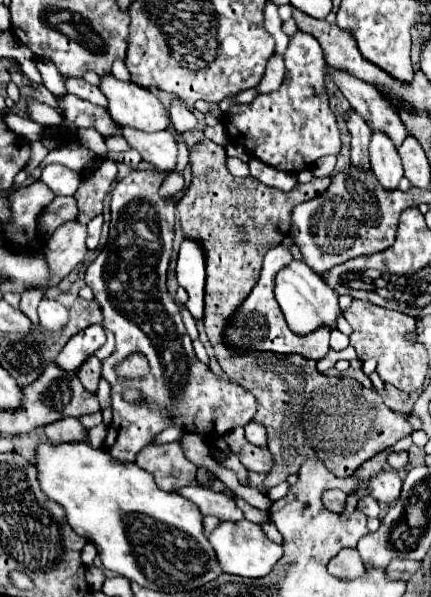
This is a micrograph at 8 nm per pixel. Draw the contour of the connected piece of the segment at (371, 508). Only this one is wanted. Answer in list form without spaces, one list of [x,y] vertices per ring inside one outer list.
[[[365,496],[365,498],[359,500],[357,510],[361,510],[361,512],[367,514],[367,516],[373,516],[373,518],[379,516],[379,504],[377,504],[373,498],[369,498],[369,496]]]

